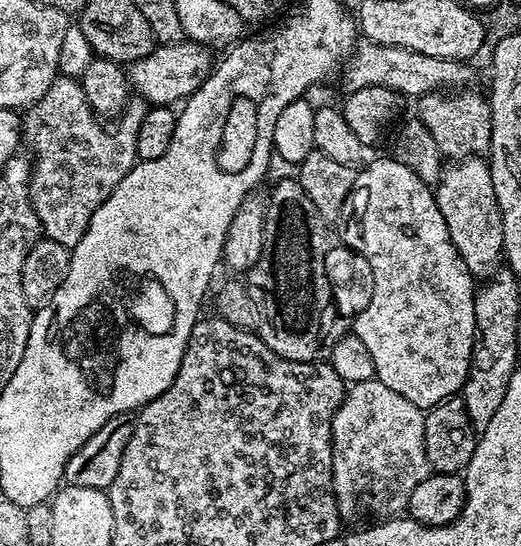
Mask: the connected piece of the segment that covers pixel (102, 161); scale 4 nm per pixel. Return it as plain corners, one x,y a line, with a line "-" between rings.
57,76
52,86
27,109
20,117
20,135
23,148
28,148
32,166
32,178
28,180
28,199
40,224
43,236
54,243
62,243
68,250
76,248
77,243
86,235
90,219
110,199
110,195
126,179
126,175
137,165
134,139
138,139
138,123
146,115
149,106
143,100
132,99
124,106
124,112
118,118
120,134
115,137
107,129
105,122
97,117
90,107
86,91
75,77

